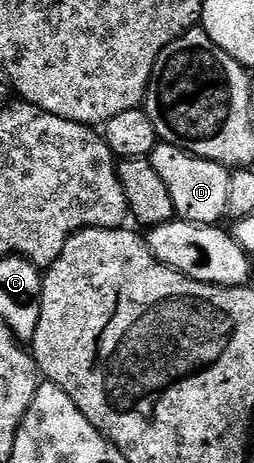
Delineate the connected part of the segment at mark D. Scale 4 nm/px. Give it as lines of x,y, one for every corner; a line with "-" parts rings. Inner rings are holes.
161,141
149,154
148,161
155,165
155,173
167,184
171,201
175,201
176,218
186,219
199,225
217,225
227,216
227,185
230,168
215,161
207,161

